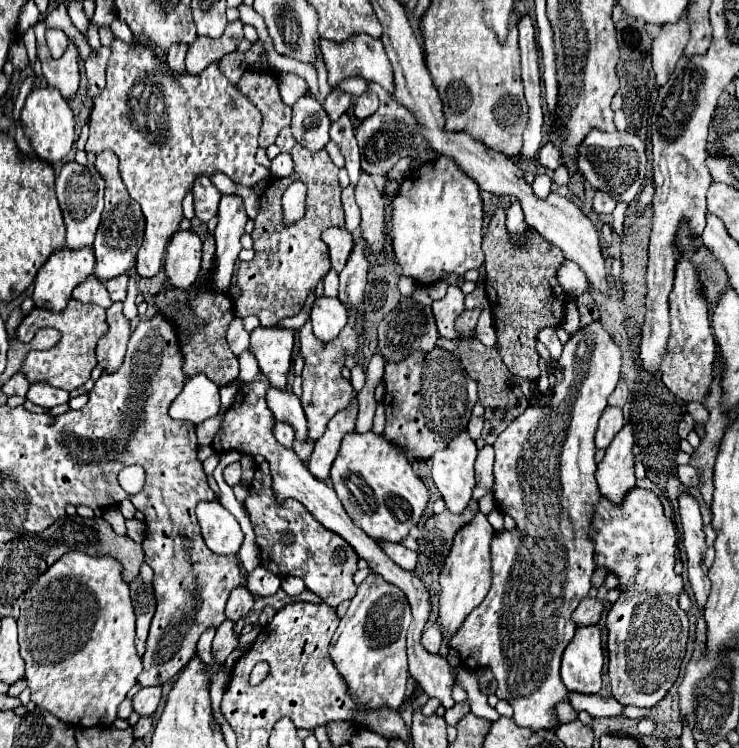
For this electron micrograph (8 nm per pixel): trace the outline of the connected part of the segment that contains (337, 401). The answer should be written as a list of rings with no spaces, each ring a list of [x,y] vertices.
[[[349,313],[349,325],[343,329],[343,333],[339,335],[339,339],[335,339],[333,343],[321,343],[315,339],[313,335],[312,324],[310,320],[305,323],[299,330],[300,353],[305,357],[305,369],[303,369],[303,395],[301,395],[301,405],[305,409],[307,415],[307,423],[309,423],[309,437],[315,441],[319,439],[325,429],[329,419],[345,409],[353,397],[353,387],[347,379],[341,377],[341,369],[343,363],[349,355],[355,353],[357,349],[357,333],[353,331],[353,315]]]

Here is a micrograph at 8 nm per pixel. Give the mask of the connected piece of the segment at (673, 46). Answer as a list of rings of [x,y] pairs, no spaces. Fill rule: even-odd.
[[[687,13],[677,23],[669,23],[661,27],[659,37],[653,41],[653,71],[657,75],[657,83],[665,85],[671,71],[675,69],[675,63],[685,51],[689,39],[689,27],[687,27]]]

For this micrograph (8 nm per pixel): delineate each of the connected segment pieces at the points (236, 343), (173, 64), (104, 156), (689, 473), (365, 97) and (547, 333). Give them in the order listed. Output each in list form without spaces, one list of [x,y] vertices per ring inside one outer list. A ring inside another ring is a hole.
[[[235,315],[229,331],[227,331],[227,343],[231,347],[231,351],[239,357],[243,351],[249,349],[249,333],[243,329],[241,325],[241,317]]]
[[[173,45],[167,53],[167,65],[169,65],[169,71],[177,77],[177,75],[183,75],[185,73],[185,53],[187,53],[187,45]]]
[[[103,151],[97,155],[95,167],[97,171],[105,177],[107,181],[107,191],[105,191],[105,209],[103,209],[103,219],[99,225],[99,231],[95,235],[95,277],[101,281],[113,279],[123,275],[125,271],[129,271],[131,267],[135,267],[135,255],[143,243],[143,227],[145,227],[145,217],[143,211],[139,207],[139,203],[135,203],[127,189],[125,183],[121,181],[119,175],[119,163],[117,163],[117,155],[113,151]]]
[[[681,465],[677,469],[677,477],[685,487],[697,487],[699,485],[699,475],[691,465]]]
[[[363,93],[361,97],[357,97],[357,99],[355,99],[355,107],[353,107],[353,111],[355,111],[355,117],[357,117],[359,121],[363,121],[365,117],[373,115],[373,113],[377,111],[377,107],[379,107],[377,95]]]
[[[543,329],[543,331],[539,331],[539,337],[537,337],[547,349],[549,349],[549,353],[551,353],[551,361],[557,361],[559,359],[559,355],[561,355],[561,349],[563,349],[563,345],[559,343],[559,337],[557,337],[557,333],[553,331],[553,329]]]

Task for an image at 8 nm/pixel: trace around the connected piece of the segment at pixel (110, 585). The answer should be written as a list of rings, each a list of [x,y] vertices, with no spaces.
[[[67,553],[63,559],[59,559],[51,569],[47,569],[35,583],[33,587],[23,595],[21,601],[21,617],[17,619],[19,625],[19,645],[21,645],[21,655],[25,659],[25,677],[31,689],[31,701],[59,717],[61,721],[73,725],[73,727],[113,727],[115,721],[119,719],[119,705],[125,701],[127,693],[131,687],[135,687],[139,675],[143,673],[143,661],[135,651],[135,611],[131,603],[131,593],[129,585],[123,581],[123,569],[121,563],[111,559],[111,557],[89,557],[83,553]]]

